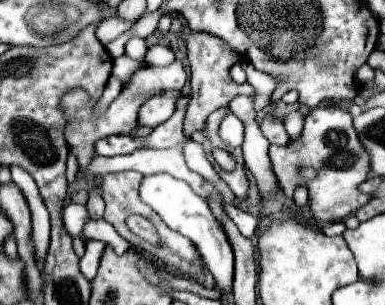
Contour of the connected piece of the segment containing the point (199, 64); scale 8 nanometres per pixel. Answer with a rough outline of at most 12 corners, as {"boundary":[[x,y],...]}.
{"boundary":[[191,32],[191,100],[183,130],[203,128],[213,110],[251,84],[229,78],[241,58],[221,38]]}

